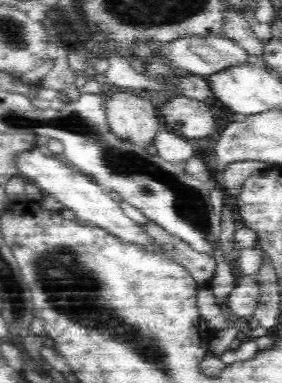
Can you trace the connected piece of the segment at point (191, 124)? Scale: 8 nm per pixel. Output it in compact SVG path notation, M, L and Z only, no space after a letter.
M184 94L171 98L159 109L159 114L164 116L168 128L188 139L210 137L222 124L212 106Z

